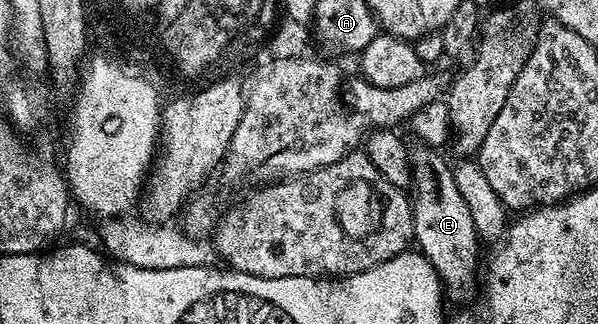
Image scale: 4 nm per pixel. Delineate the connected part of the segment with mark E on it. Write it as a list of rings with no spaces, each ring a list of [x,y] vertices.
[[[417,146],[409,153],[410,170],[412,172],[411,203],[413,206],[413,238],[422,256],[425,256],[441,279],[444,295],[449,296],[457,306],[469,306],[479,296],[479,264],[477,268],[477,244],[479,237],[475,230],[475,222],[471,218],[471,210],[467,210],[467,202],[463,202],[463,194],[459,194],[459,186],[455,186],[453,169],[441,157],[440,151],[428,146]]]

